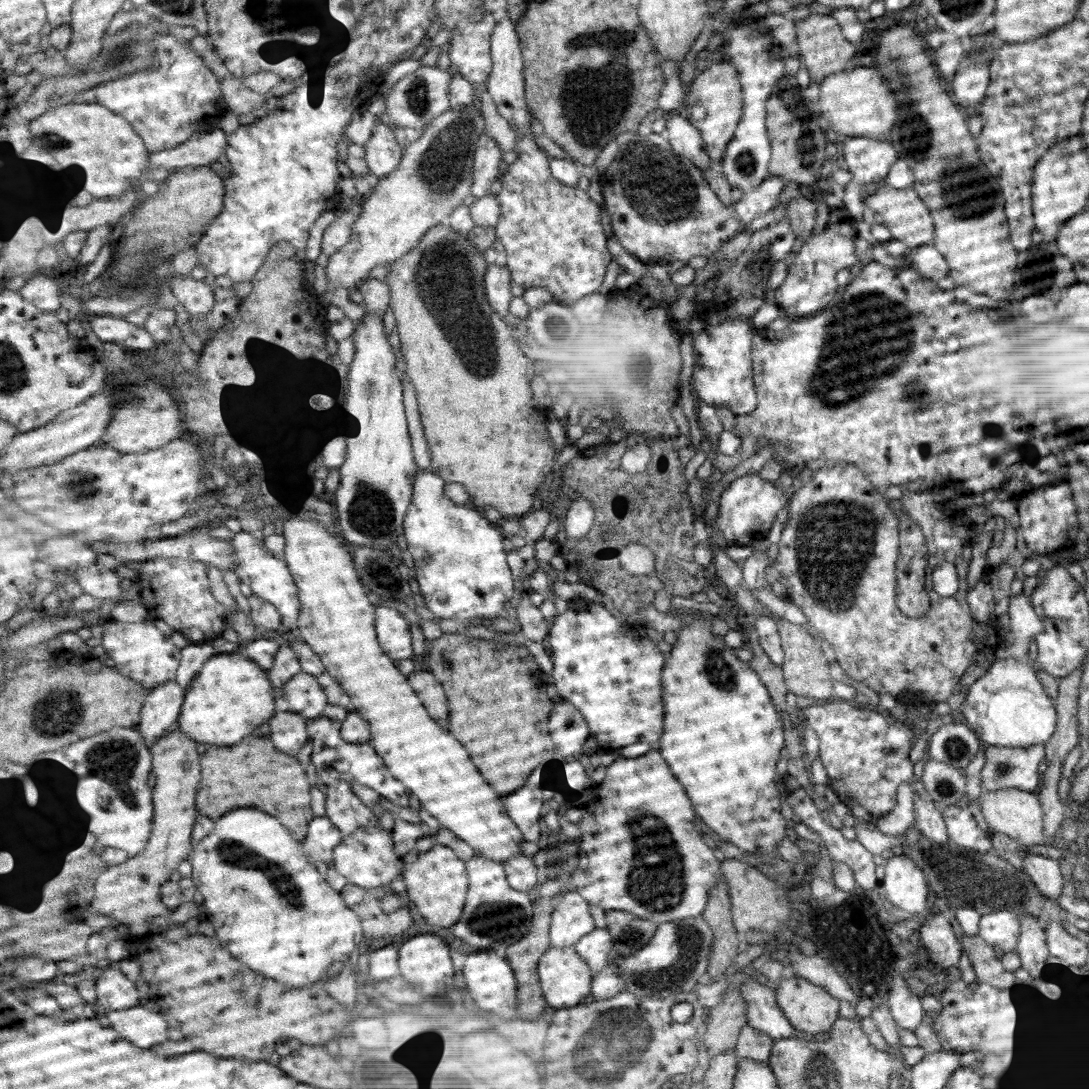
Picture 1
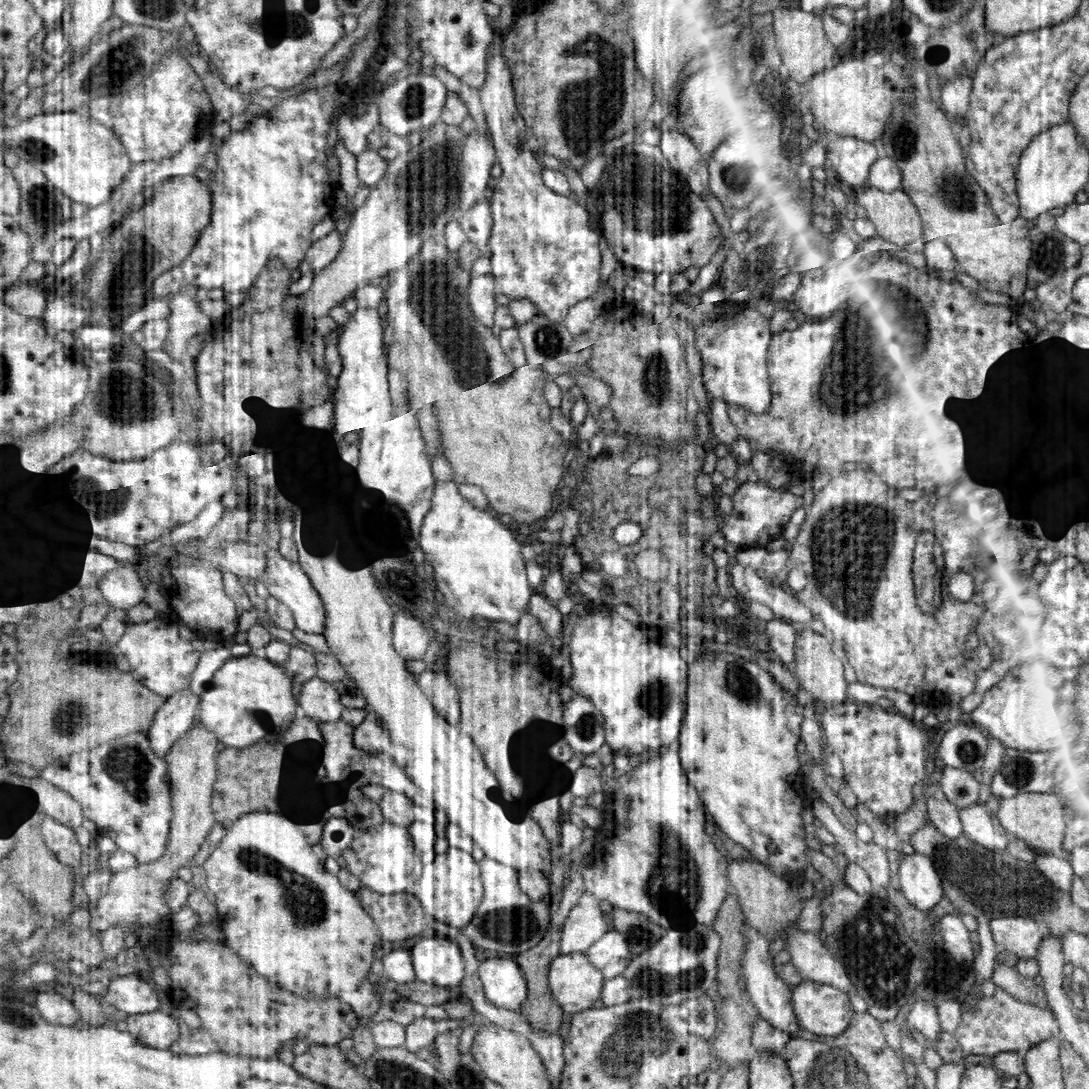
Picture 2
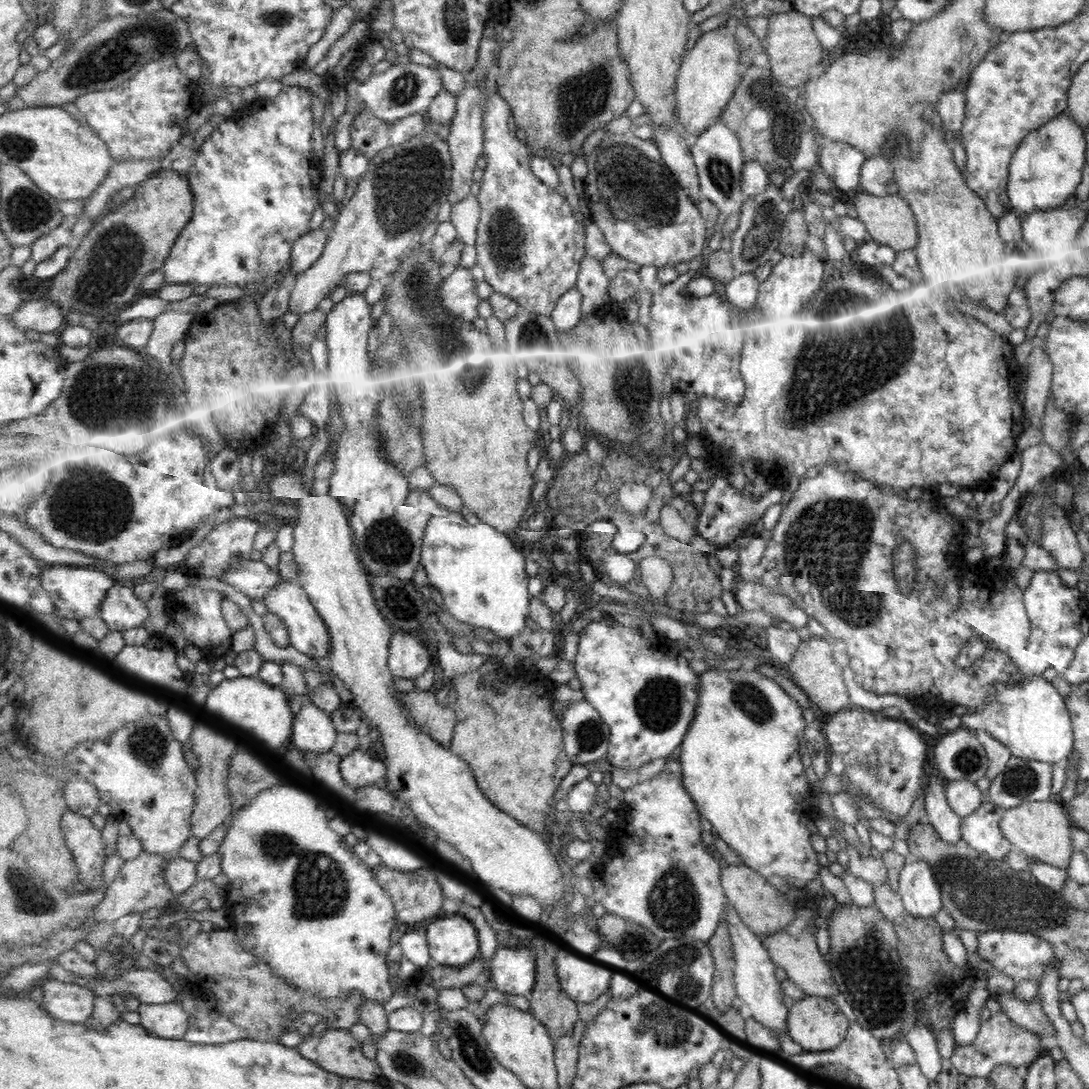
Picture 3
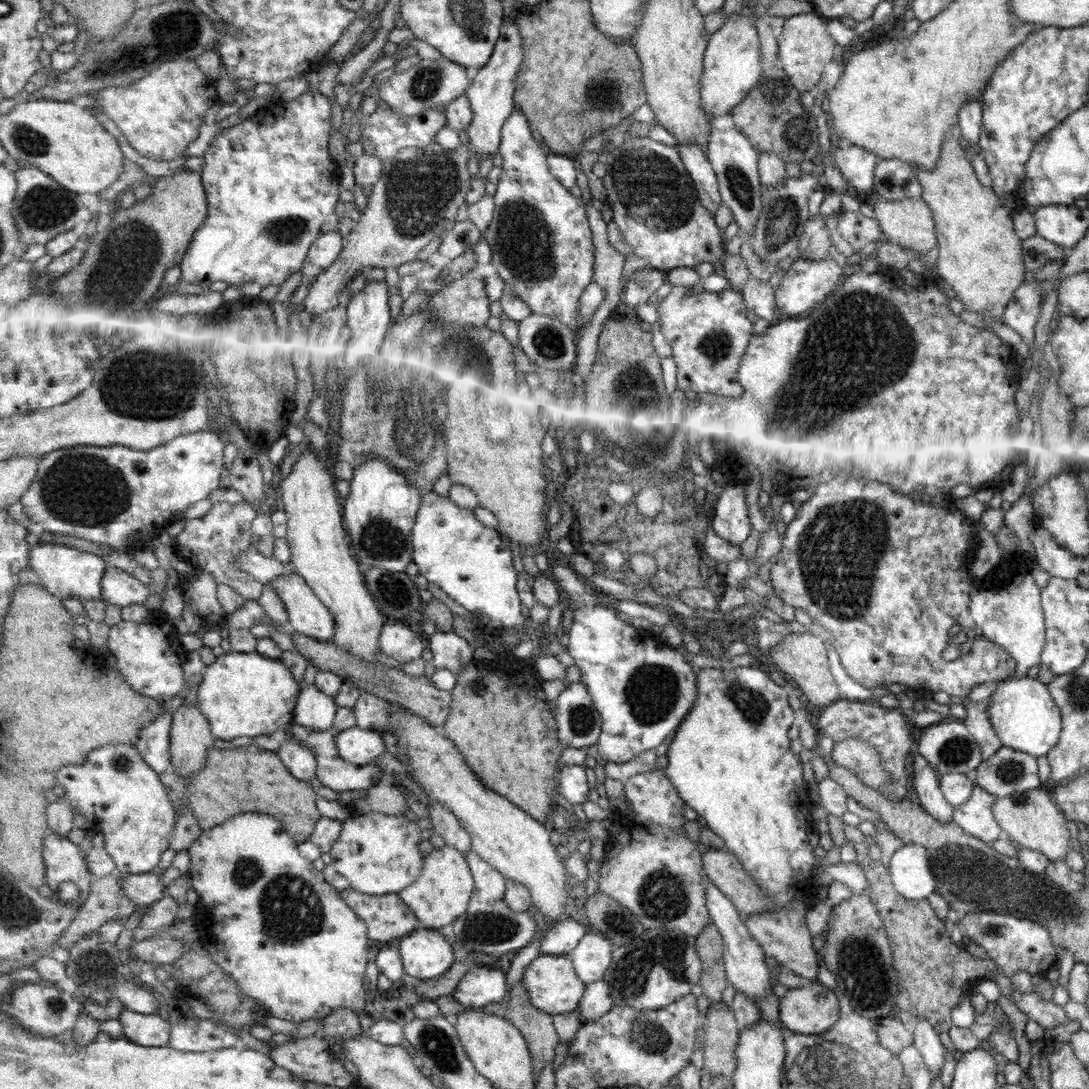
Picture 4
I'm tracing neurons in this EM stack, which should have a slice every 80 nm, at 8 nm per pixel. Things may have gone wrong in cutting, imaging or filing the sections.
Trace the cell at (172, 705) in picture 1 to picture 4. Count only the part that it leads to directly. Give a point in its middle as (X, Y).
(155, 745)

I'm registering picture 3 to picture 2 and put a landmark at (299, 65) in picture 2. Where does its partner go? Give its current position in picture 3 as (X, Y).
(286, 57)

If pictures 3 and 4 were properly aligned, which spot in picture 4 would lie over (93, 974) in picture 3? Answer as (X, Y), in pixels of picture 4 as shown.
(73, 982)

